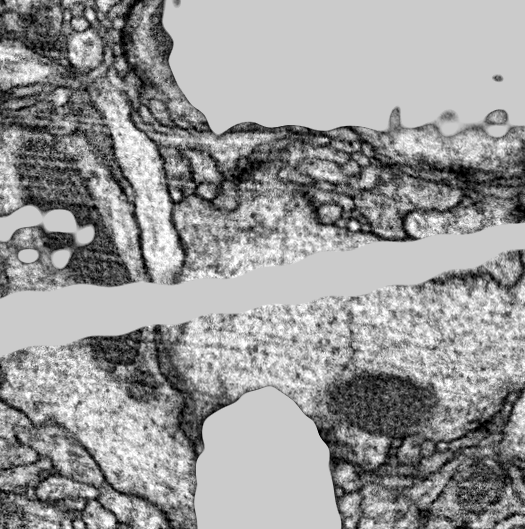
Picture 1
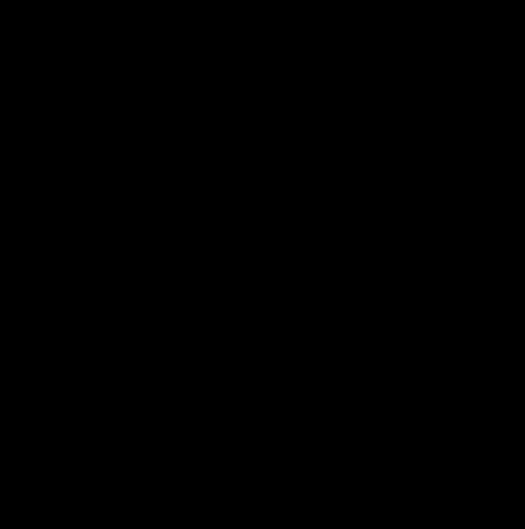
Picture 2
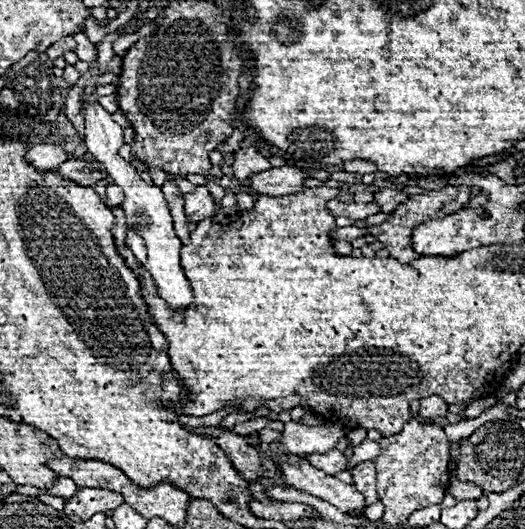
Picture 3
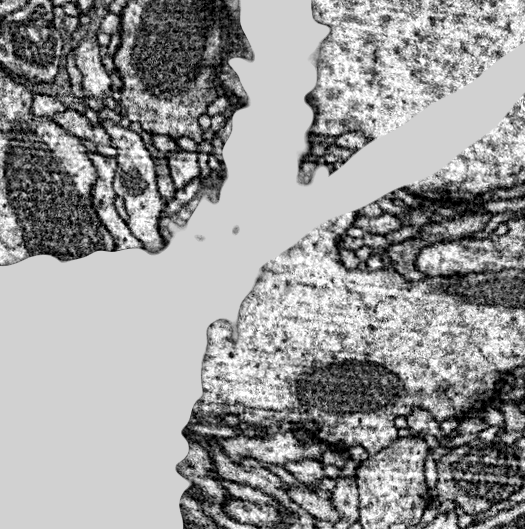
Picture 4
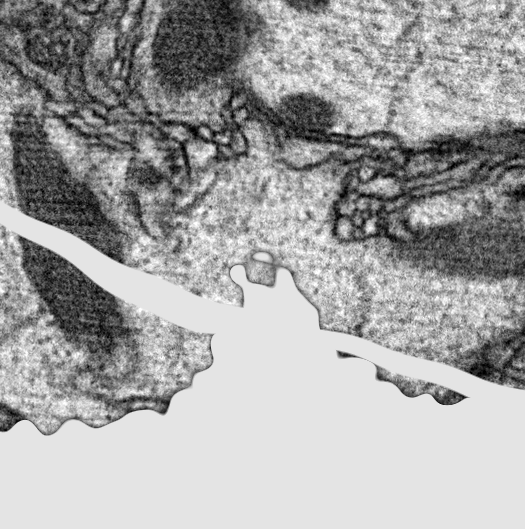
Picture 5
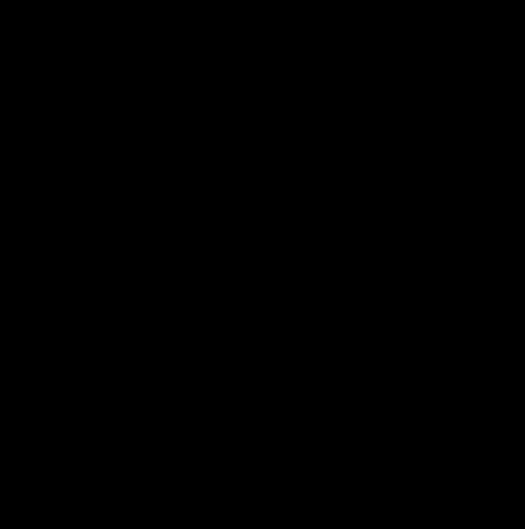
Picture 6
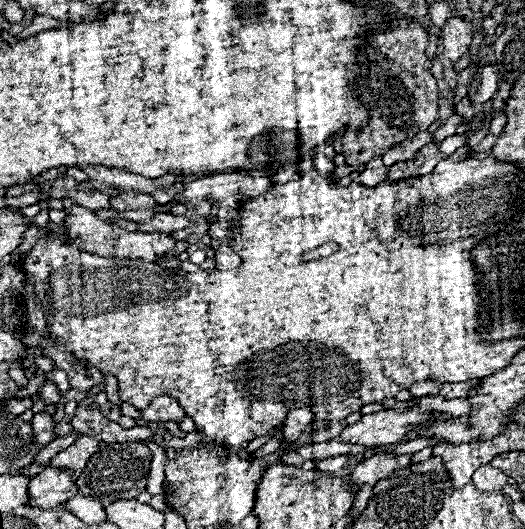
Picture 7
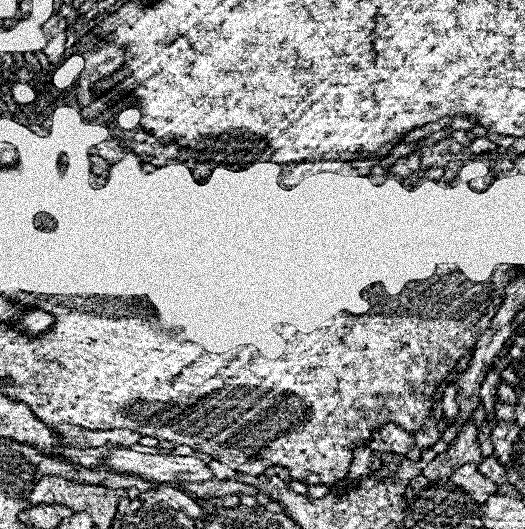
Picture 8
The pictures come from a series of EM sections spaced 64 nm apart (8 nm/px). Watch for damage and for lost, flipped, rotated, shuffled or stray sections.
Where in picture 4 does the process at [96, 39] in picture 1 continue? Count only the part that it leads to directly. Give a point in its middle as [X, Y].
[76, 77]

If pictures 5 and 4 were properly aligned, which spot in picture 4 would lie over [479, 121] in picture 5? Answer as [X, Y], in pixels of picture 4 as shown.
[489, 168]

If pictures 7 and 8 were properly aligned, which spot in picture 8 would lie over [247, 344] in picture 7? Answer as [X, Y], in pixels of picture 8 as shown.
[300, 378]

